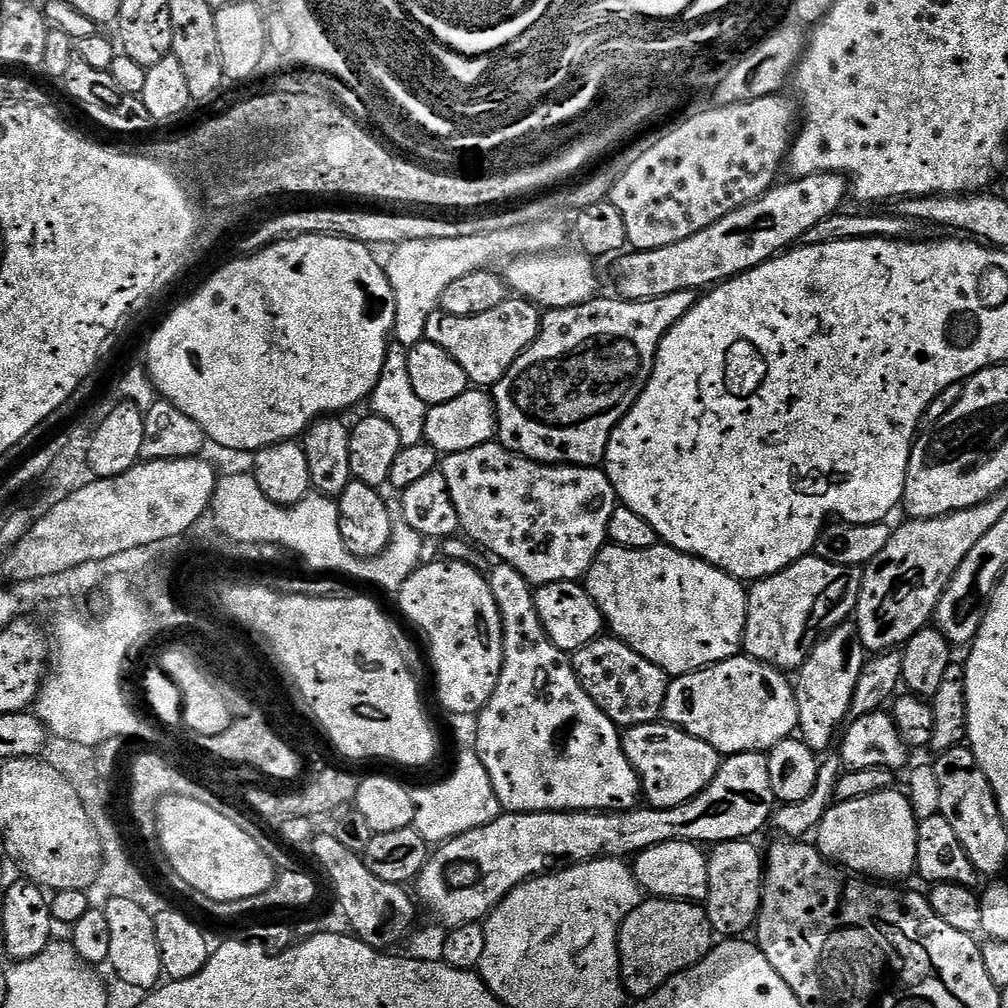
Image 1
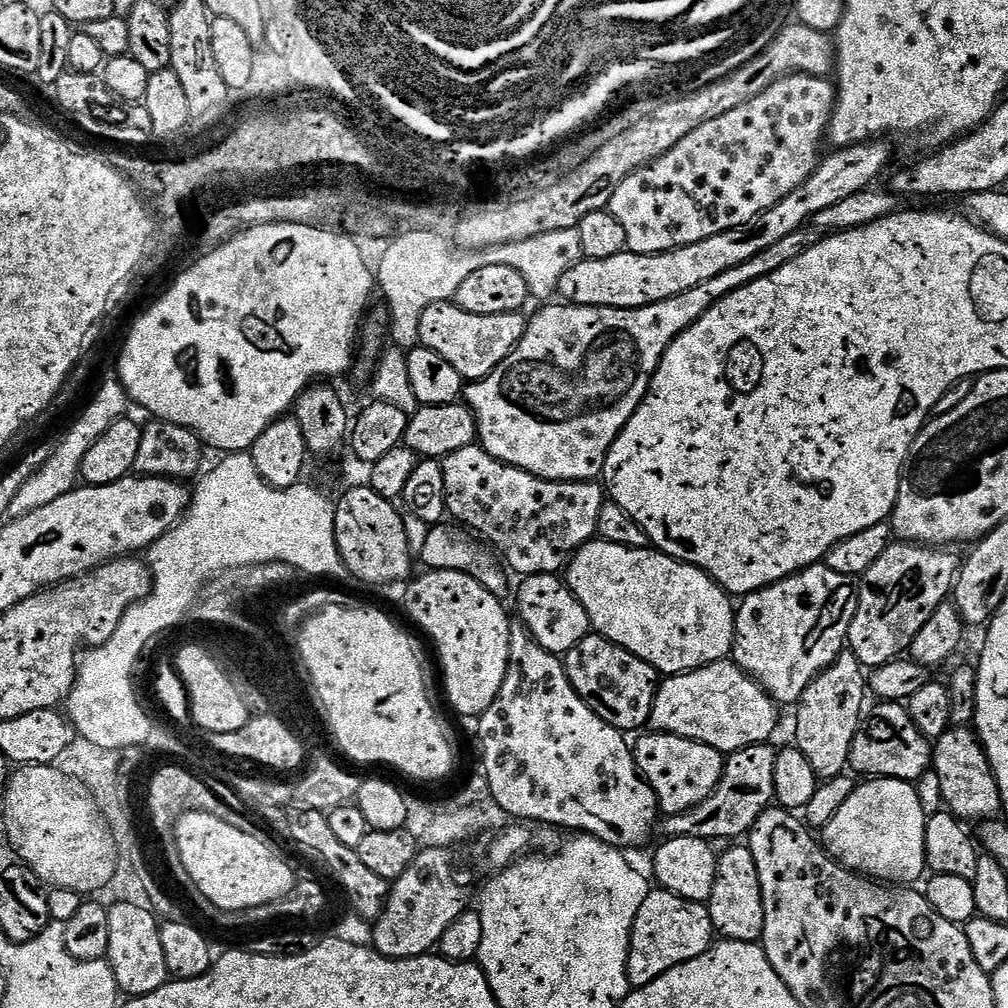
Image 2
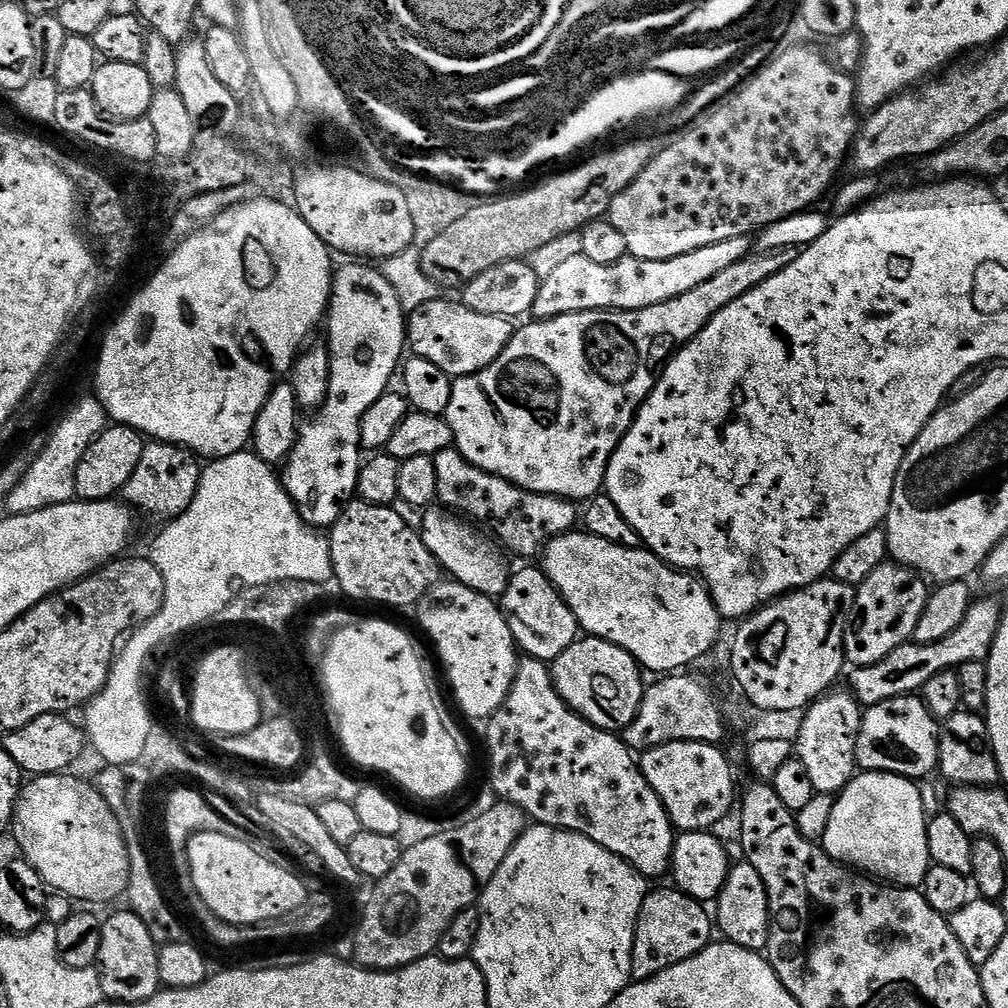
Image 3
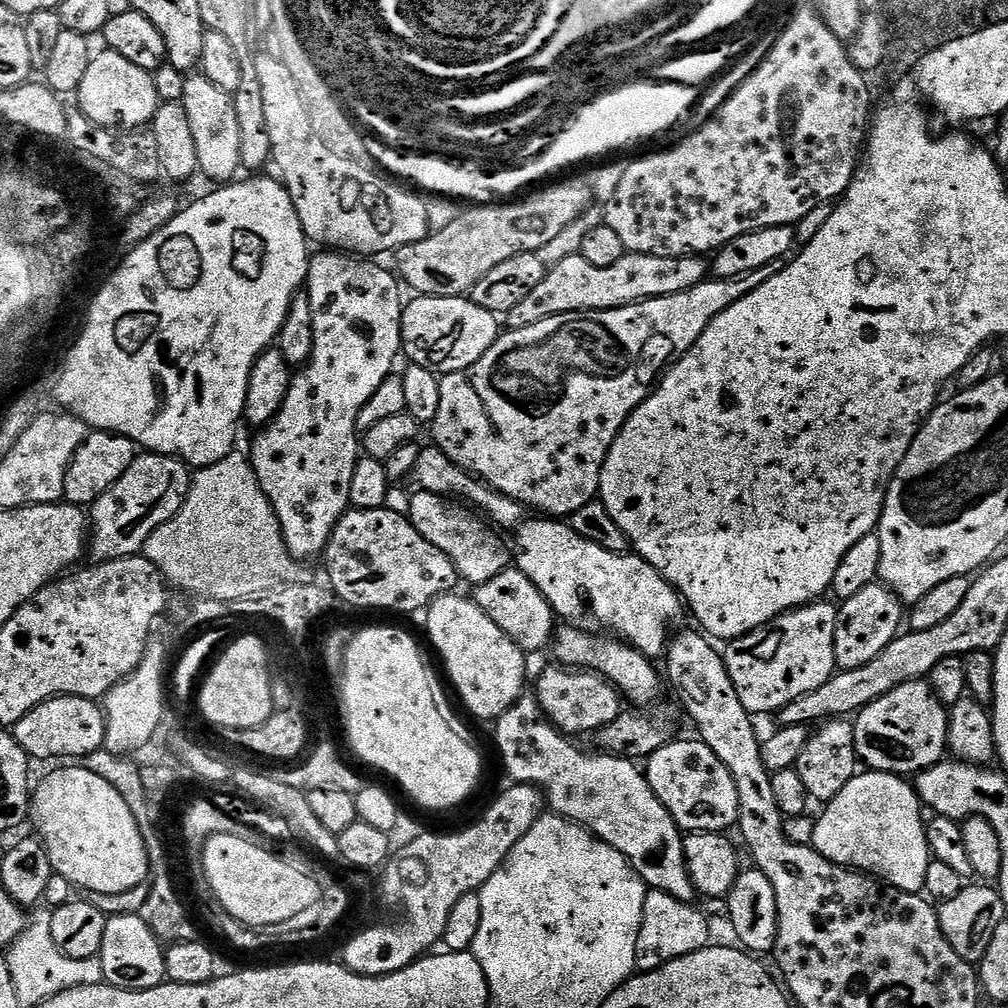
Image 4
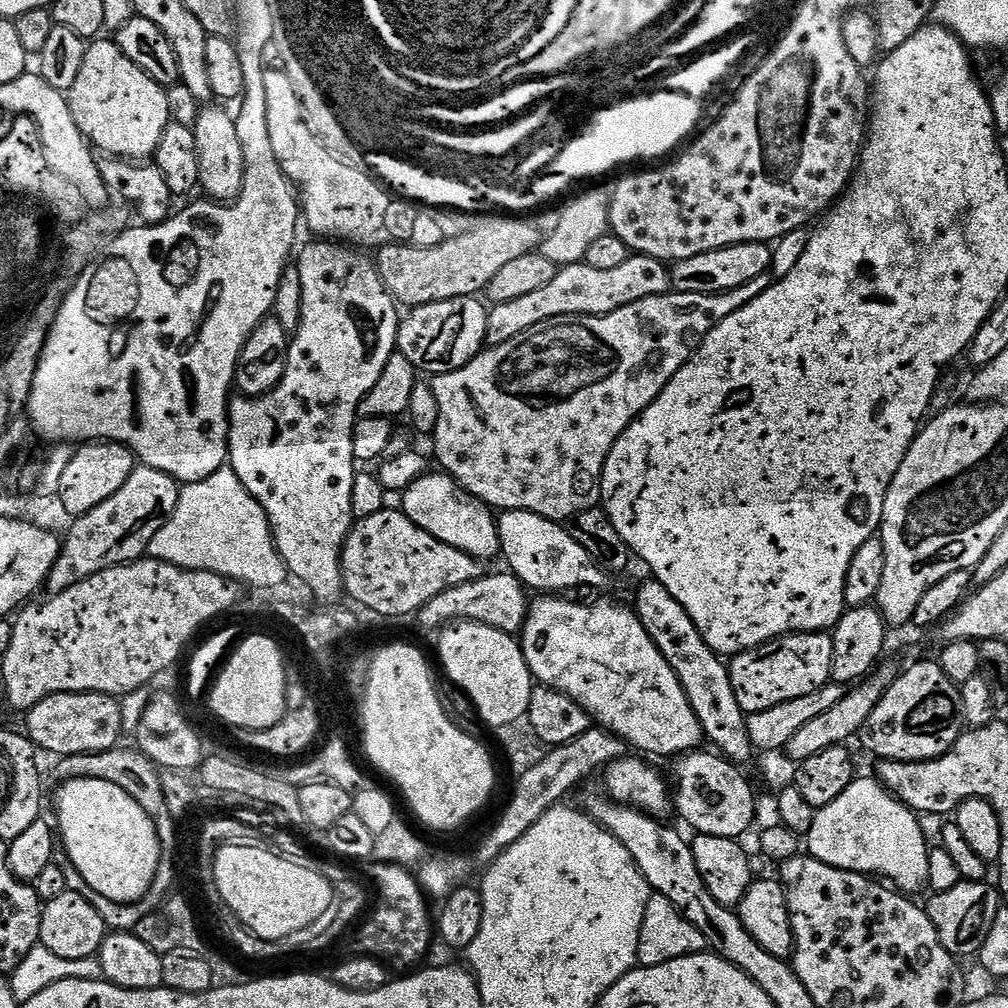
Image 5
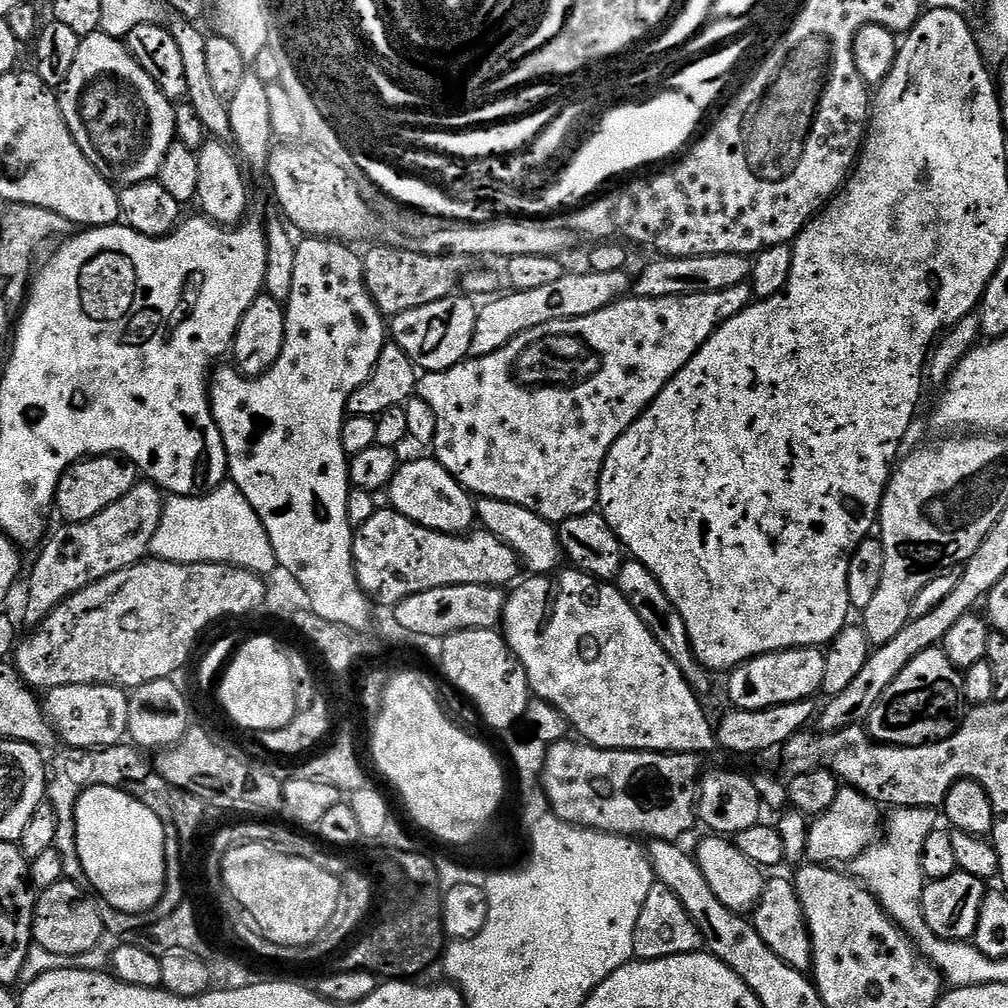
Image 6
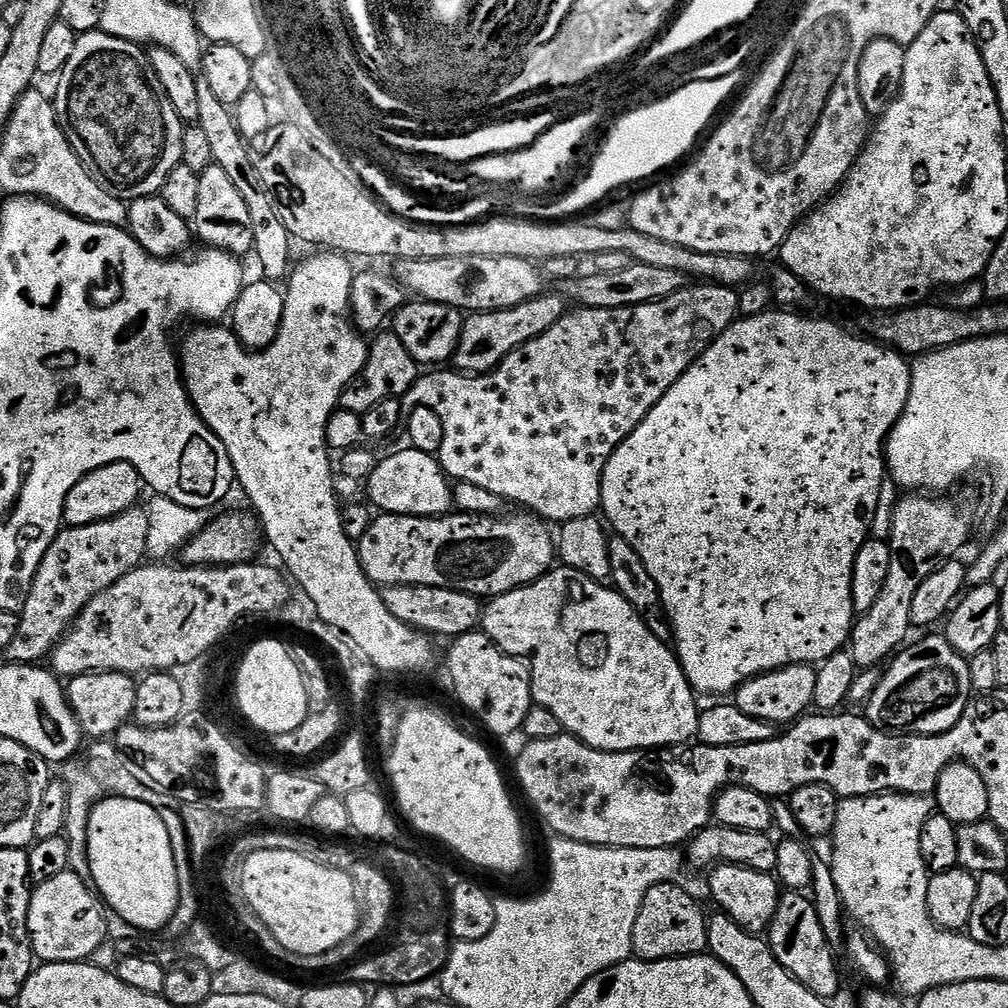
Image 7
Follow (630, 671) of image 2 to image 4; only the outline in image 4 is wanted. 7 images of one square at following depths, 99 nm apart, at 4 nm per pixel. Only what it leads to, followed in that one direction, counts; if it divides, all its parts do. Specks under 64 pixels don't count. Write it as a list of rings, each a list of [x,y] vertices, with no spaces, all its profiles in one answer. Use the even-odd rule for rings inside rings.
[[[552,662],[549,668],[541,670],[534,695],[544,715],[572,738],[579,737],[579,732],[599,733],[601,728],[610,726],[622,711],[622,697],[615,684],[598,672],[570,668],[559,662]]]

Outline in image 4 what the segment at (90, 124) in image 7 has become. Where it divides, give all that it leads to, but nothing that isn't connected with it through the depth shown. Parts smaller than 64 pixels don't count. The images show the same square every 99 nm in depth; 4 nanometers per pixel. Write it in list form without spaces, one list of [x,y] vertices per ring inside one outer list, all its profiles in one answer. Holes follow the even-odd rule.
[[[103,51],[93,55],[90,66],[86,68],[86,75],[82,78],[78,93],[79,111],[107,128],[123,126],[128,130],[140,130],[151,125],[156,109],[162,103],[152,81],[153,73],[142,70],[142,66],[134,66],[134,62],[122,58],[122,54]]]

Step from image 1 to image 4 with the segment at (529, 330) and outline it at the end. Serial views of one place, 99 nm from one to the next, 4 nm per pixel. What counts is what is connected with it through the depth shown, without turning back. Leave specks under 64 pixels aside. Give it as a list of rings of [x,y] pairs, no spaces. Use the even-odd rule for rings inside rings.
[[[417,295],[416,300],[408,300],[404,305],[404,313],[402,314],[402,322],[400,323],[400,343],[402,345],[403,355],[413,364],[422,366],[426,370],[437,374],[445,372],[457,372],[458,370],[466,370],[470,366],[474,366],[474,362],[478,362],[478,358],[482,358],[482,354],[486,354],[486,350],[490,350],[492,343],[496,341],[496,337],[501,335],[502,324],[498,321],[497,313],[490,310],[482,310],[482,306],[478,306],[468,296],[421,296]]]

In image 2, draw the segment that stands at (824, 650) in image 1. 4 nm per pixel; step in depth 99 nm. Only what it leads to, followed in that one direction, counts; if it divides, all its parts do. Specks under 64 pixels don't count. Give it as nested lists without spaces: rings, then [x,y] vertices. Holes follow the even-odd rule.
[[[851,650],[841,652],[826,670],[822,670],[795,705],[796,740],[794,746],[806,754],[817,781],[838,778],[849,771],[850,750],[865,715],[866,669]]]

